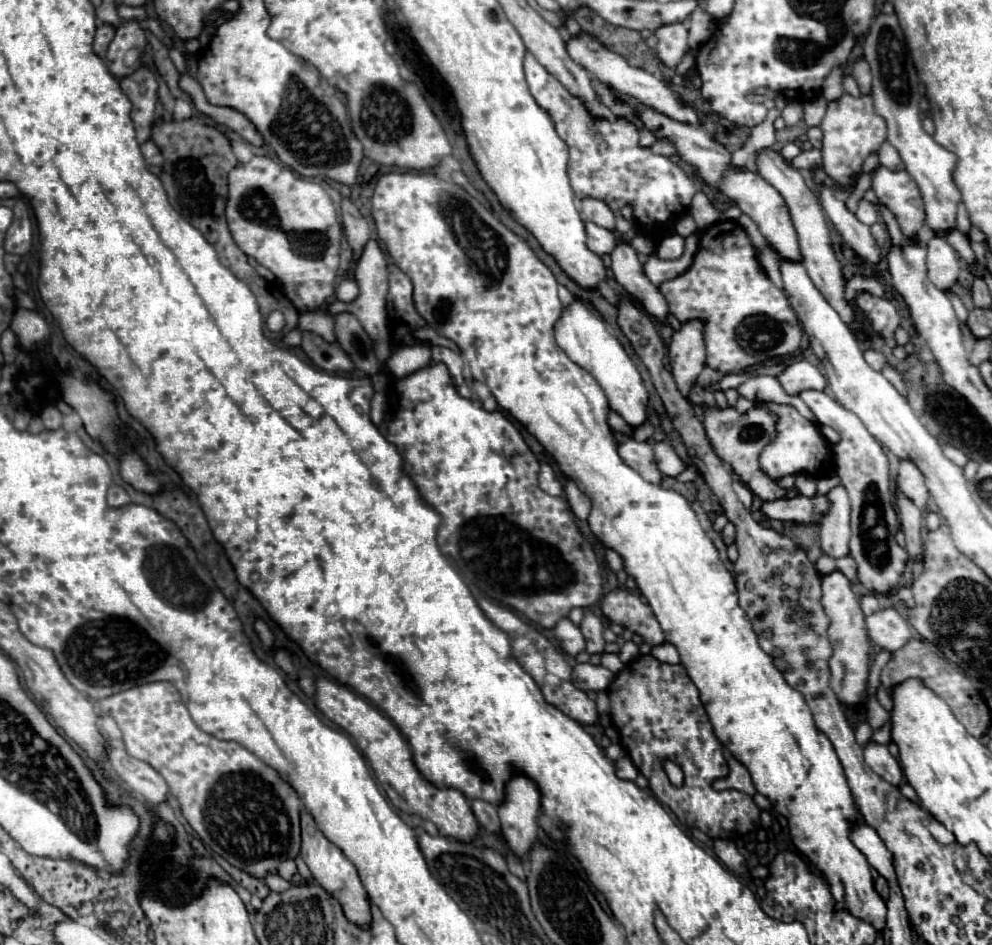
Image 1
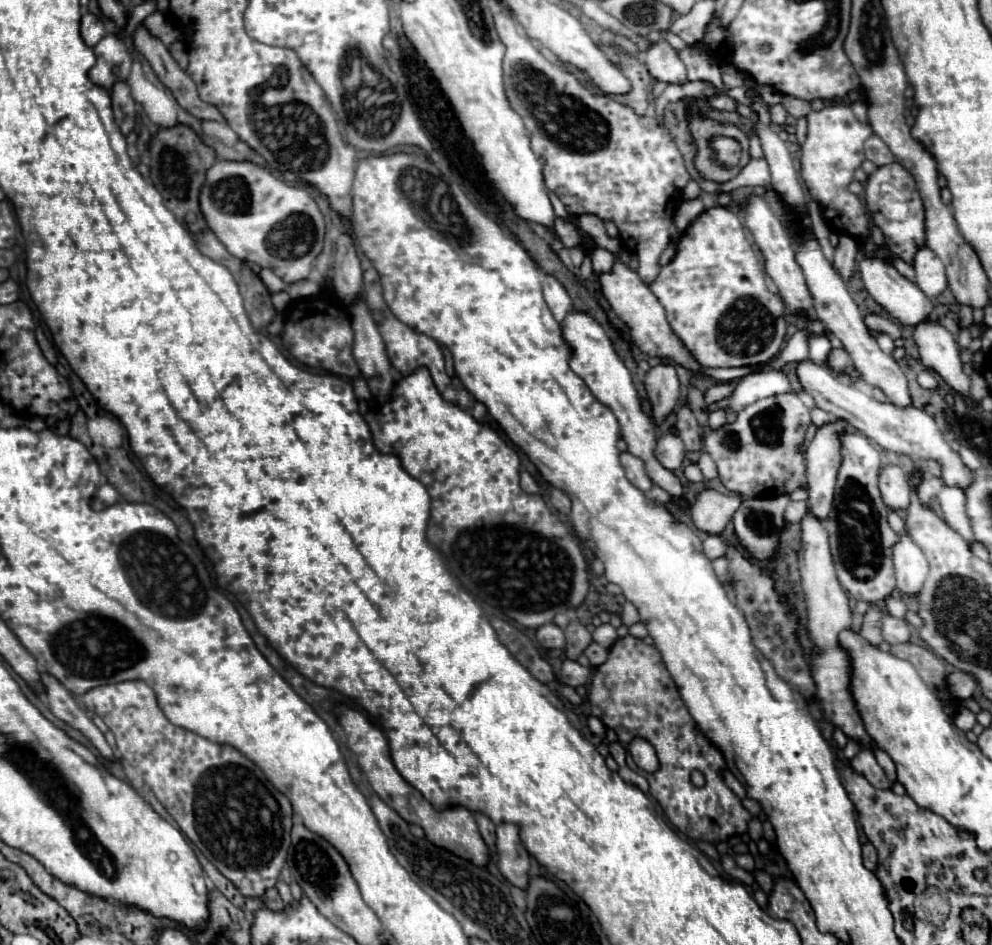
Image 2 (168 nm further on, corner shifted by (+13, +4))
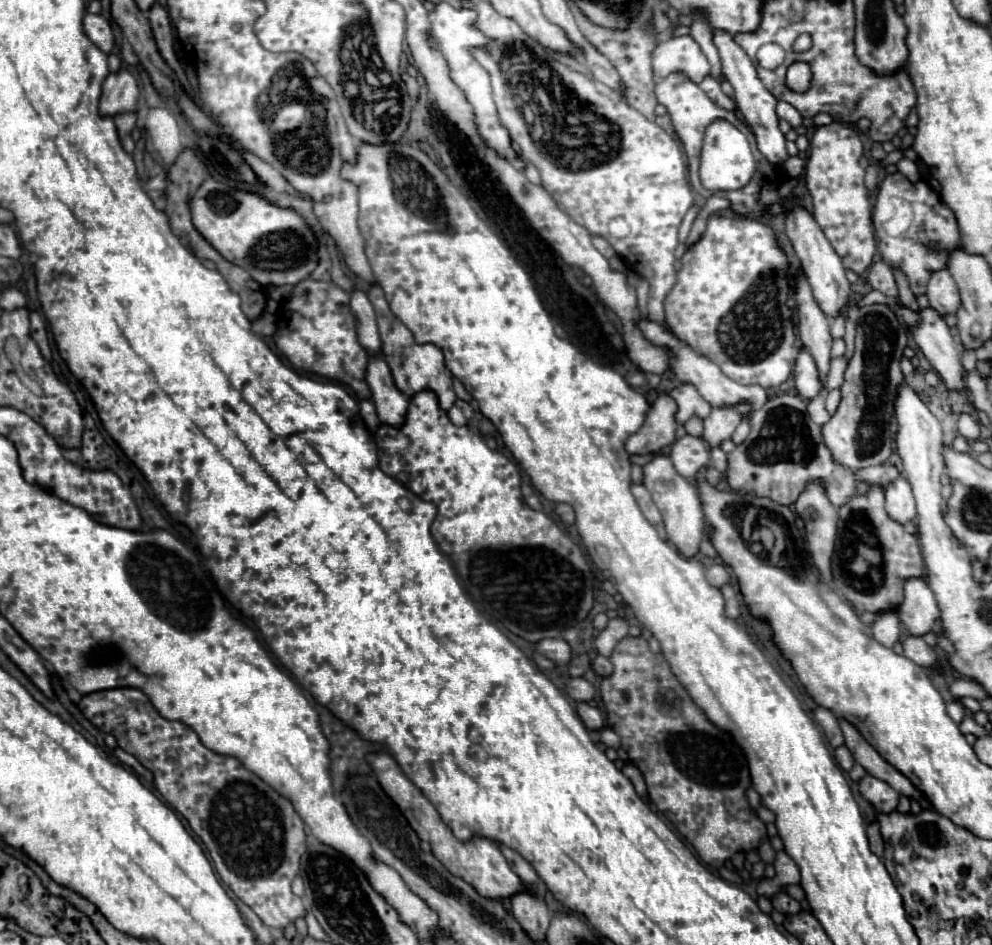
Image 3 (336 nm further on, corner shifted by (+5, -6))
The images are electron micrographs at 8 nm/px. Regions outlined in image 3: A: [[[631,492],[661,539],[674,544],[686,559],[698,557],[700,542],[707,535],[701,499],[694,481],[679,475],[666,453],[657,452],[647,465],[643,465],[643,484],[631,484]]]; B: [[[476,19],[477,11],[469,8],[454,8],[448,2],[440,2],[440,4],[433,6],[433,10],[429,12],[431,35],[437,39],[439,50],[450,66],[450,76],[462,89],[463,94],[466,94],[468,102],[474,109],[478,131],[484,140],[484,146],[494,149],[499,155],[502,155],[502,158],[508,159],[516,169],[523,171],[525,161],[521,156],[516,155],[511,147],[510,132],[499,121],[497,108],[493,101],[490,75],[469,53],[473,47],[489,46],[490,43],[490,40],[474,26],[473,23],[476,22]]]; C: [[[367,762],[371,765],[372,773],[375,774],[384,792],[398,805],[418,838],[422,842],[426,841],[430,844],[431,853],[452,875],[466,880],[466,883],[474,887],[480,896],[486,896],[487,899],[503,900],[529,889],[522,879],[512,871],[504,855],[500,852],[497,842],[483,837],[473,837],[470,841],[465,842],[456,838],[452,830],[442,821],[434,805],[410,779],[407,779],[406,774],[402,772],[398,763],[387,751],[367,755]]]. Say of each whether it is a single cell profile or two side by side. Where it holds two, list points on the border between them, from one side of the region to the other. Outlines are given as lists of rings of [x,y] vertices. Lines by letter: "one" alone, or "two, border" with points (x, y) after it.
A: two, border (643, 484), (661, 514), (667, 539)
B: one
C: one

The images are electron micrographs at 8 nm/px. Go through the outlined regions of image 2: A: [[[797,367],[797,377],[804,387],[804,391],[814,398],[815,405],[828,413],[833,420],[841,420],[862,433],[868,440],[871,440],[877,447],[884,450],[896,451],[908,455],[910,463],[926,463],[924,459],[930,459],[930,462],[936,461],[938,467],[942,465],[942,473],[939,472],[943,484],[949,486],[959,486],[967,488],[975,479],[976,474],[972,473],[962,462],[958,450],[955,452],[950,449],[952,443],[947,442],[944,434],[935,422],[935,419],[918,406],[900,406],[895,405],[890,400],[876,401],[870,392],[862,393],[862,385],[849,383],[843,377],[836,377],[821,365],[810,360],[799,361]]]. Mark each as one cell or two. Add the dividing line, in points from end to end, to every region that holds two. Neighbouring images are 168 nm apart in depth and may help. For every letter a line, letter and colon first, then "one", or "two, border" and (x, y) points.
A: one

